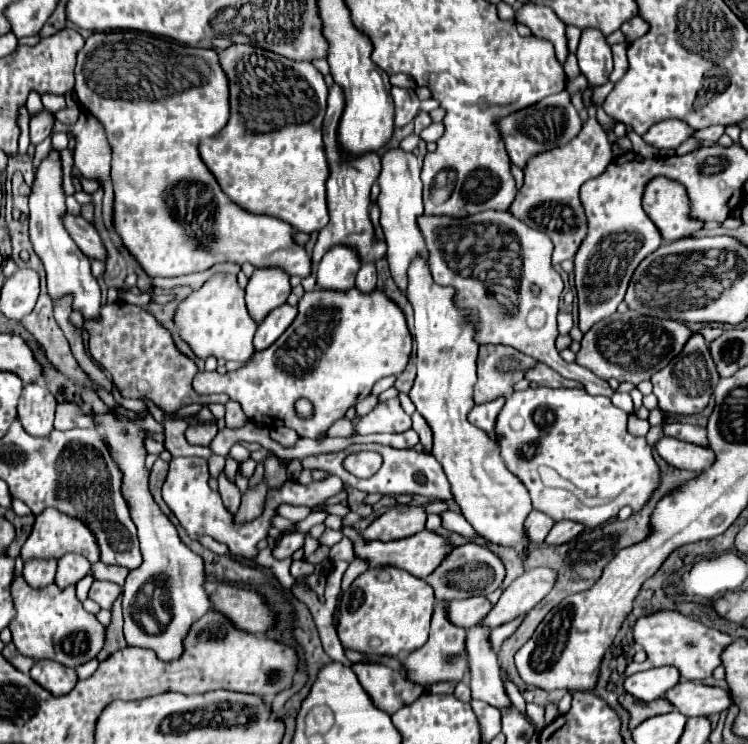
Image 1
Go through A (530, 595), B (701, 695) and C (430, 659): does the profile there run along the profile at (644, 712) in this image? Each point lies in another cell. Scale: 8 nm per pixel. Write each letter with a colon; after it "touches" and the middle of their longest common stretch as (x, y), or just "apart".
A: apart
B: touches (668, 701)
C: apart

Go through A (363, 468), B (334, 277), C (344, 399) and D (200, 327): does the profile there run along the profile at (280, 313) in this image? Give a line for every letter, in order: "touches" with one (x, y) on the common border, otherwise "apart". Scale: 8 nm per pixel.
A: apart
B: apart
C: touches (281, 334)
D: touches (253, 338)

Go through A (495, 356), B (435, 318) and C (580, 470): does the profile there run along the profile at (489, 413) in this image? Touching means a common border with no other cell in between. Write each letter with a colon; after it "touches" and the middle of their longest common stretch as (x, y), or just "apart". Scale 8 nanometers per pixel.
A: touches (490, 401)
B: touches (473, 424)
C: touches (498, 415)

